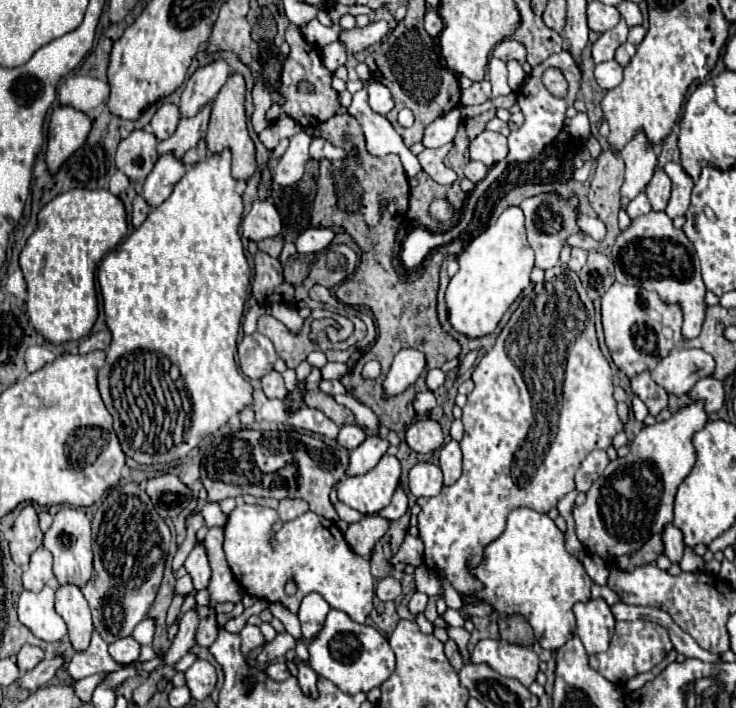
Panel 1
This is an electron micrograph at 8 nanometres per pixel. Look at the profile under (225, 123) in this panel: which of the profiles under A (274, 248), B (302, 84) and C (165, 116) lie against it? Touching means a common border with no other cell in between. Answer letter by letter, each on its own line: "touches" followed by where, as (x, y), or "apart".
A: apart
B: apart
C: apart

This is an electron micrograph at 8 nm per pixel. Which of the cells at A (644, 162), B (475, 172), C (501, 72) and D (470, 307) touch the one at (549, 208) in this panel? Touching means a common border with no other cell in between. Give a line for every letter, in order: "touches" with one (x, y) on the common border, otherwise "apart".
A: apart
B: apart
C: apart
D: touches (526, 236)

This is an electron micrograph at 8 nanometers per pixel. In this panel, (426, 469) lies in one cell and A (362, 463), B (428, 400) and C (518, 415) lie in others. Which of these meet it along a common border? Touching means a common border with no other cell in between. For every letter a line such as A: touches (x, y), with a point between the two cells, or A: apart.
A: apart
B: apart
C: touches (431, 496)

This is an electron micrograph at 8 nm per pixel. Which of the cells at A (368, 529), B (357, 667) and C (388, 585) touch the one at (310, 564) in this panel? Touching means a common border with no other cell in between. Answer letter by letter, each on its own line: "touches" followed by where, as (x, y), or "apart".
A: touches (354, 550)
B: touches (349, 615)
C: touches (374, 589)

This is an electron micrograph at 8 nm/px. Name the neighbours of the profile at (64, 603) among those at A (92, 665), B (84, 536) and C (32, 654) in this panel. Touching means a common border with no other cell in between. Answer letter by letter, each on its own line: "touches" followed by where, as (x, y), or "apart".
A: touches (87, 645)
B: touches (69, 583)
C: apart

